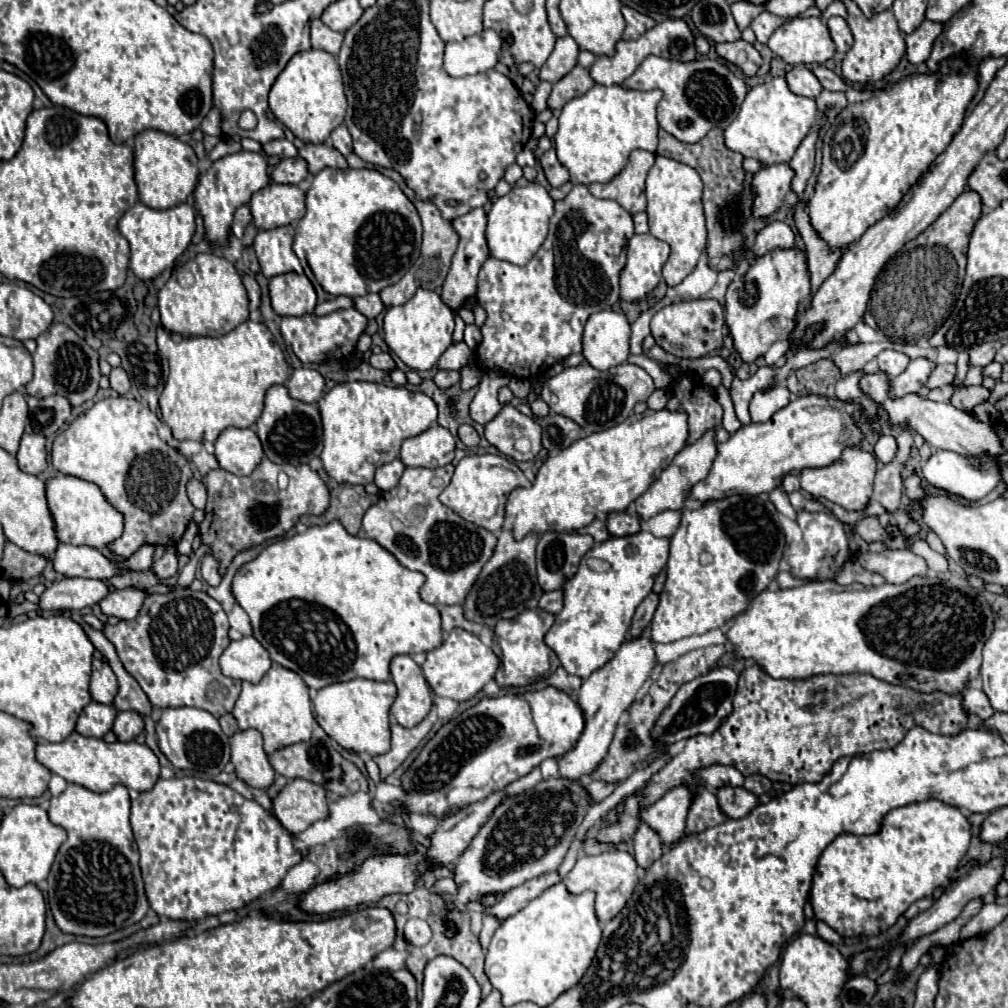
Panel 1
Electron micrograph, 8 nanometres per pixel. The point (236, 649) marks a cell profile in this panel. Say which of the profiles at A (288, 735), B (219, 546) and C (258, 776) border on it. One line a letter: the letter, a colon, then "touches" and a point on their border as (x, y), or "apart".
A: touches (261, 677)
B: apart
C: apart

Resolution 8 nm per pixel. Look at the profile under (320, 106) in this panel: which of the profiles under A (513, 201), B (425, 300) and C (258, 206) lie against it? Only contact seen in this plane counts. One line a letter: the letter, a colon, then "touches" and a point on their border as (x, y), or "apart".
A: apart
B: apart
C: apart

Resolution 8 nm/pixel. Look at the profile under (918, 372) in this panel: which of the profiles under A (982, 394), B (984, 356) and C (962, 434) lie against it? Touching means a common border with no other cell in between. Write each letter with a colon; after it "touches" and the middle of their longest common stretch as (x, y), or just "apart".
A: apart
B: apart
C: touches (900, 396)

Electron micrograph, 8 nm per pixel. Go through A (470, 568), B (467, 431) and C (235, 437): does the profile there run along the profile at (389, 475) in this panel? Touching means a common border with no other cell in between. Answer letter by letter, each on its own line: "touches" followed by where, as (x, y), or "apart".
A: touches (396, 482)
B: apart
C: apart

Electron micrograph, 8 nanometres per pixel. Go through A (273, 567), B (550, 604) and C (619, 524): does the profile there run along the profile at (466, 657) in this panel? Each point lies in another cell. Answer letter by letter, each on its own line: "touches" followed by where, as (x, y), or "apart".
A: touches (438, 646)
B: apart
C: apart

